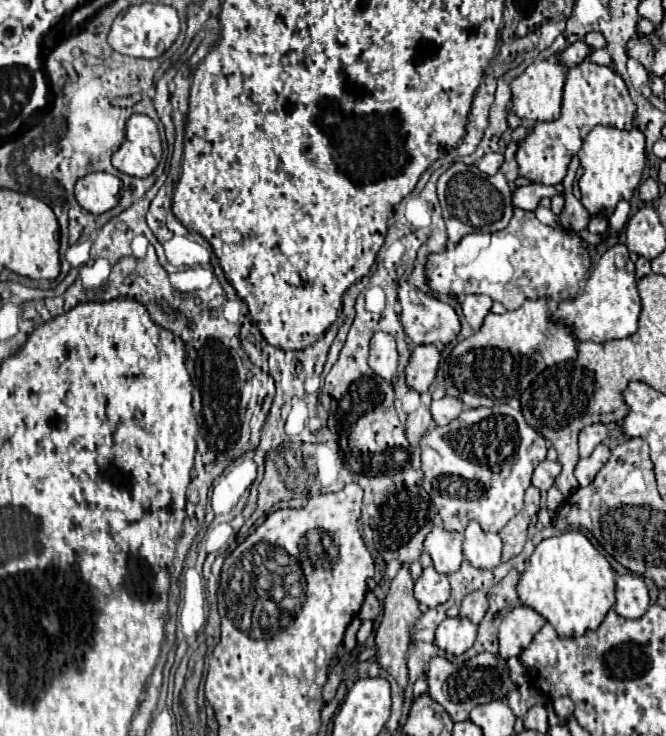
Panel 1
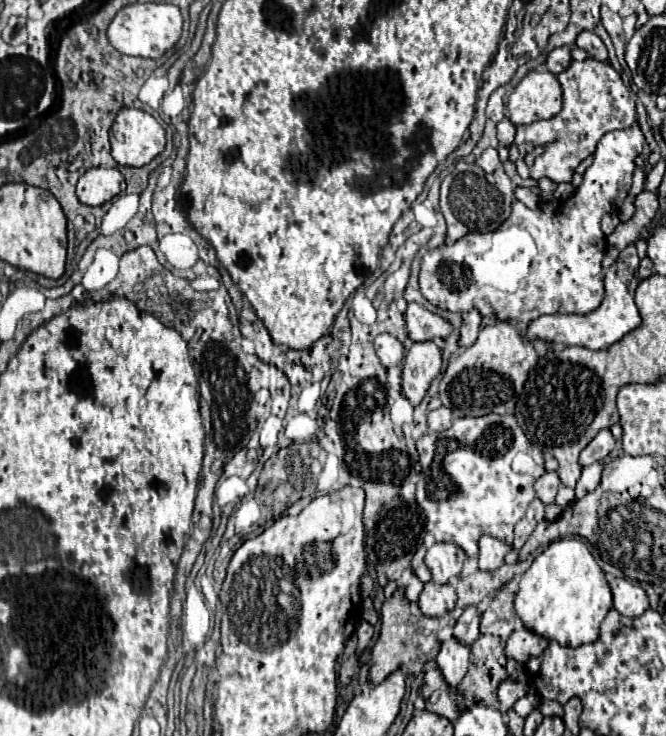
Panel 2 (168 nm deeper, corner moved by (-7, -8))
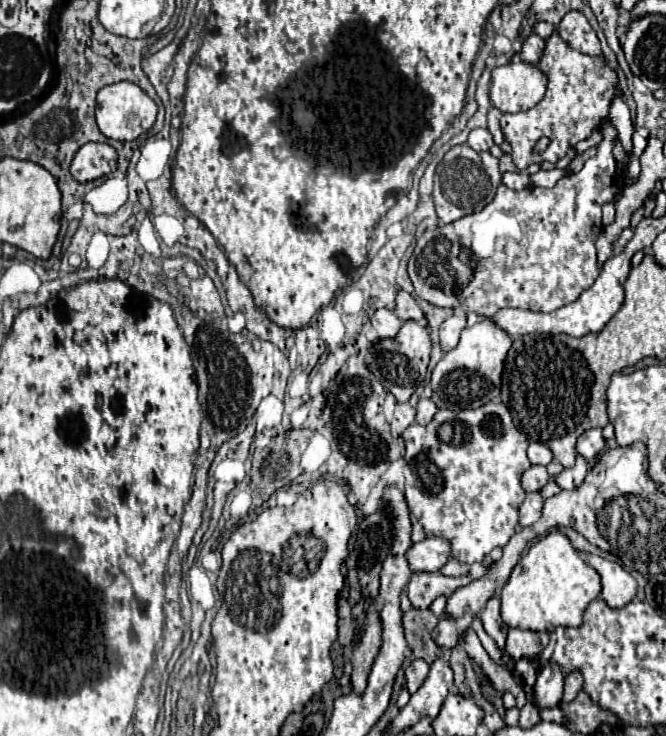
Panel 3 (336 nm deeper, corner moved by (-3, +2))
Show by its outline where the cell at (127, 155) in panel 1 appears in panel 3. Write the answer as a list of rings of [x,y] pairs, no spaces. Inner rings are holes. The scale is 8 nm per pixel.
[[[118,82],[112,86],[106,86],[98,92],[98,106],[96,106],[96,122],[100,132],[118,142],[132,142],[138,136],[152,130],[156,122],[156,104],[152,98],[148,98],[136,84],[132,82]]]

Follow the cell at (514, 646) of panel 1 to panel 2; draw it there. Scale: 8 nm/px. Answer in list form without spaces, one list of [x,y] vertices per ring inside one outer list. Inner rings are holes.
[[[518,624],[506,642],[506,656],[514,658],[520,664],[526,664],[530,658],[540,656],[546,650],[546,646],[548,646],[546,638],[536,636],[534,632]]]

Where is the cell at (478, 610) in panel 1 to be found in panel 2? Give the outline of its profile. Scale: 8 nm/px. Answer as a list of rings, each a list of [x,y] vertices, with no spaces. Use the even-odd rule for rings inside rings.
[[[468,606],[462,616],[456,620],[456,626],[454,626],[454,638],[460,642],[460,644],[474,644],[476,638],[478,638],[478,622],[480,622],[480,612],[474,608],[474,606]]]

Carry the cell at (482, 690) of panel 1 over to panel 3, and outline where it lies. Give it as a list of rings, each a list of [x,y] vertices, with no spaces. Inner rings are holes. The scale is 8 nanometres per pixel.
[[[414,660],[408,668],[406,668],[406,688],[410,694],[414,694],[426,680],[430,666],[424,660]]]

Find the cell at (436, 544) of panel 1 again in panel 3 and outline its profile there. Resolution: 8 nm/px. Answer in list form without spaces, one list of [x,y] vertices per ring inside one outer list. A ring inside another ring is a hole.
[[[426,536],[406,552],[412,572],[438,572],[450,560],[450,542]]]

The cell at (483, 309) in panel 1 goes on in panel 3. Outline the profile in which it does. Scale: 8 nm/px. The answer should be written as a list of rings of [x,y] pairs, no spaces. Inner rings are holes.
[[[452,314],[450,318],[446,318],[442,322],[442,326],[440,326],[442,352],[448,352],[458,344],[458,338],[460,338],[460,332],[464,330],[464,326],[466,326],[466,318],[458,316],[458,314]]]

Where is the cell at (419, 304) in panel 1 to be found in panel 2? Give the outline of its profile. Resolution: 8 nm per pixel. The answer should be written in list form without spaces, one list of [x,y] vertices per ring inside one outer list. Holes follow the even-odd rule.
[[[416,302],[408,304],[408,310],[404,312],[404,318],[406,318],[408,336],[414,342],[432,340],[432,338],[446,338],[450,334],[450,324],[444,318],[426,310],[424,306],[420,306]]]

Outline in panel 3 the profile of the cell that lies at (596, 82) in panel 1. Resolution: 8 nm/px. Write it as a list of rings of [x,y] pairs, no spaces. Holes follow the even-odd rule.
[[[558,34],[546,40],[546,50],[538,62],[538,68],[548,76],[546,96],[526,112],[504,114],[500,118],[502,132],[512,146],[514,164],[520,170],[528,168],[530,164],[540,164],[544,160],[556,164],[560,158],[564,158],[570,148],[574,148],[580,140],[586,140],[596,128],[600,128],[600,124],[608,118],[610,104],[616,92],[620,90],[618,76],[608,66],[606,58],[582,54],[574,50],[568,42],[564,42]],[[542,136],[550,138],[550,144],[542,154],[534,156],[532,150]]]

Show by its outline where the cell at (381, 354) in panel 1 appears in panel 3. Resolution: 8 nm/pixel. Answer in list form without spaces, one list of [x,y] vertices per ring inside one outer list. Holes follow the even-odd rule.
[[[380,308],[372,316],[372,328],[378,332],[380,340],[394,340],[394,336],[402,328],[402,320],[392,310]]]

